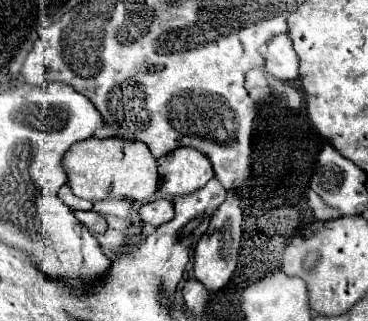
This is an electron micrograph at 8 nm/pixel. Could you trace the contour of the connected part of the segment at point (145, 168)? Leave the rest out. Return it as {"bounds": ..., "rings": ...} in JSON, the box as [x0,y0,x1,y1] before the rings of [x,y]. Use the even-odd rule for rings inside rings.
{"bounds":[62,137,158,203],"rings":[[[114,137],[110,139],[84,139],[80,143],[74,143],[62,159],[62,167],[68,175],[68,183],[70,189],[76,197],[80,199],[88,199],[88,201],[100,201],[100,199],[132,199],[132,201],[140,201],[140,203],[148,203],[152,201],[150,197],[156,193],[158,185],[156,185],[156,159],[150,155],[148,147],[144,143],[124,143],[118,141]]]}

